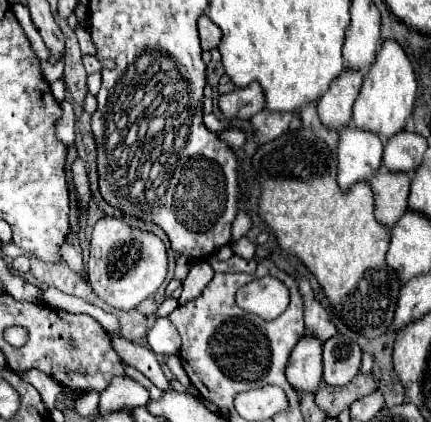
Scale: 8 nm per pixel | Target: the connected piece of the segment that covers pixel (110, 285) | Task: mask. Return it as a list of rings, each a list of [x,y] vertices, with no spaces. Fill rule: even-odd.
[[[100,218],[92,230],[92,242],[90,242],[90,260],[86,264],[88,282],[90,288],[112,308],[116,310],[132,310],[142,300],[152,296],[160,284],[166,278],[166,248],[164,244],[148,230],[144,230],[144,224],[134,218]]]

